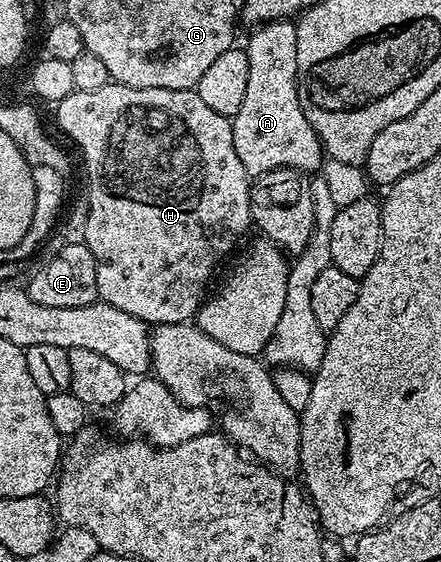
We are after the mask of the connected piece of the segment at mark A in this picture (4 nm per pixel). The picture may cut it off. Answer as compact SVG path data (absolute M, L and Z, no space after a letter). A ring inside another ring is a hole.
M289 20L267 22L250 34L249 43L243 46L247 56L247 92L239 112L231 119L235 152L239 152L243 168L253 180L272 170L320 171L321 141L299 104L296 25Z

